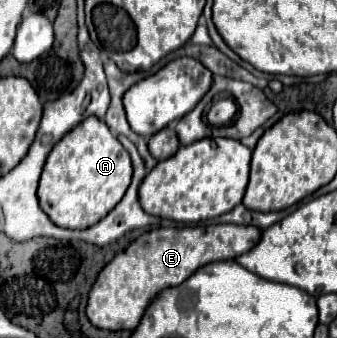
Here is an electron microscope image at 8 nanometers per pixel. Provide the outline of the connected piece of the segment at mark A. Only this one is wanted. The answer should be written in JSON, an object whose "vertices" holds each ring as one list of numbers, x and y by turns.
{"vertices":[[87,117,51,149,39,181,39,205,59,227,87,229,121,201,131,183,131,173,131,159,123,145,101,119]]}

